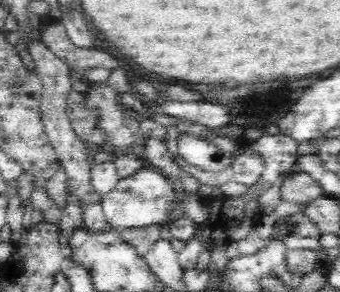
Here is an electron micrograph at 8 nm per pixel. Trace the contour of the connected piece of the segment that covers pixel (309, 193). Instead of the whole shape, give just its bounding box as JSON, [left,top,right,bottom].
[281,171,324,204]

